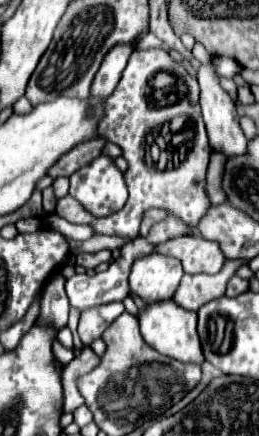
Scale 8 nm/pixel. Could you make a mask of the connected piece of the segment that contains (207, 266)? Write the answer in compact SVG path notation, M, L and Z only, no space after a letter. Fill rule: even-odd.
M200 234L166 240L164 244L156 246L156 252L178 258L186 274L196 274L196 272L216 274L226 260L220 246L212 240L202 238Z

